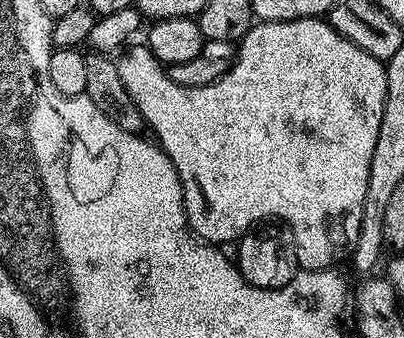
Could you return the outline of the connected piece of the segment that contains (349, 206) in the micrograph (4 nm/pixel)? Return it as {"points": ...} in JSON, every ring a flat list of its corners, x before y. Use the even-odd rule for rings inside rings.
{"points":[[322,17,317,18,298,18,297,20,289,20,288,22,260,22,256,21,249,33,241,39,237,44,235,52,235,63,229,68,229,72,225,72,225,76,221,76,213,84,208,86,198,86,197,88,181,88,177,84,173,84,173,80,168,76,162,62,158,62,146,45,139,44,132,50,124,49,118,55,119,75,121,76,121,84,125,84,125,92,129,92,129,96,133,96,133,104,137,104,137,108,141,112,144,123,152,130,154,141,167,153,169,160,173,164,173,168,177,168,177,176,181,180,181,188,183,189,183,207,187,213,187,225,202,241,208,244,223,244,219,242,231,242,243,237,244,232,251,229,252,226,268,220,278,220,291,227,293,236,295,237,295,251,297,252,297,260,300,267,304,270,325,270,334,267,335,262,339,262,348,257,349,251,354,247,357,240,357,232,361,228,361,204,365,204,365,188,369,184,369,164,373,160,373,148,377,148,377,132,381,128,381,116,385,108,385,100,387,99,387,67,380,62,378,58,369,56,369,52,364,52,362,48,357,48,357,44,353,44,353,40,349,40,345,36,341,36,341,32,337,32]]}

